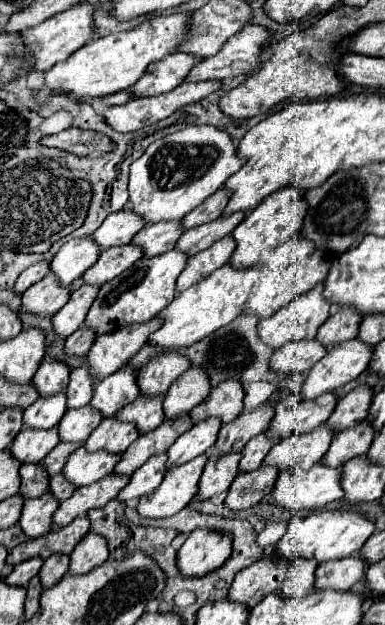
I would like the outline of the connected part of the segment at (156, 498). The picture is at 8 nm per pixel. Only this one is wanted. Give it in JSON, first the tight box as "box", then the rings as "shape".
{"box":[136,455,208,519],"shape":[[[200,455],[180,467],[166,471],[166,477],[164,477],[160,489],[156,489],[154,493],[140,499],[140,503],[136,507],[138,515],[162,519],[162,517],[170,517],[170,515],[176,515],[178,511],[182,511],[198,489],[198,479],[202,475],[206,461],[208,461],[208,457]]]}

